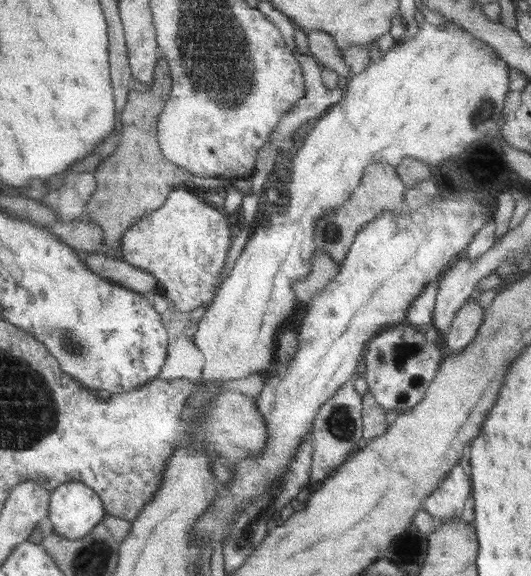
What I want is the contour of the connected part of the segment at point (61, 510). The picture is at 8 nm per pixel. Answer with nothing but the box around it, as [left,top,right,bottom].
[49,481,107,540]

